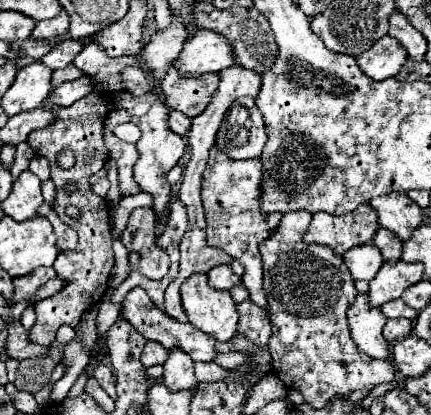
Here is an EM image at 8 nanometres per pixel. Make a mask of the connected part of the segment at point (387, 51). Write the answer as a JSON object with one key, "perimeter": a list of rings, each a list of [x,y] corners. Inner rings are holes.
{"perimeter":[[[384,35],[370,51],[364,51],[356,63],[358,67],[374,81],[382,81],[388,77],[396,77],[404,63],[408,61],[408,53],[398,43],[398,39]]]}

